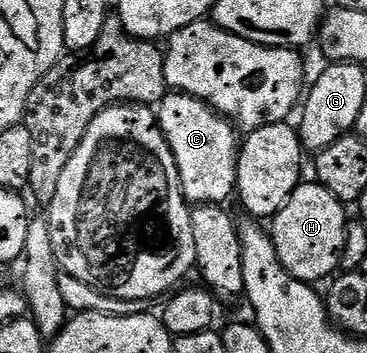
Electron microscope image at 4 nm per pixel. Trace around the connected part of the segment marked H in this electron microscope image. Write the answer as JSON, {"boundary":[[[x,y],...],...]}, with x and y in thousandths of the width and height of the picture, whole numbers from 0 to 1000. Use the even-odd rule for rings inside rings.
{"boundary":[[[828,513],[793,547],[793,564],[736,632],[733,660],[779,765],[809,793],[869,805],[877,788],[899,790],[926,762],[924,728],[935,720],[951,609],[907,544],[872,527],[866,513],[845,513]]]}

